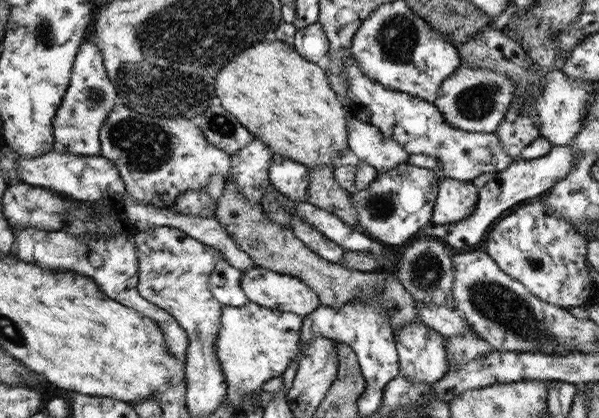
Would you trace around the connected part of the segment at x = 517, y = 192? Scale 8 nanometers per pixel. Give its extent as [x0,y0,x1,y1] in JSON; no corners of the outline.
[418,145,578,252]

